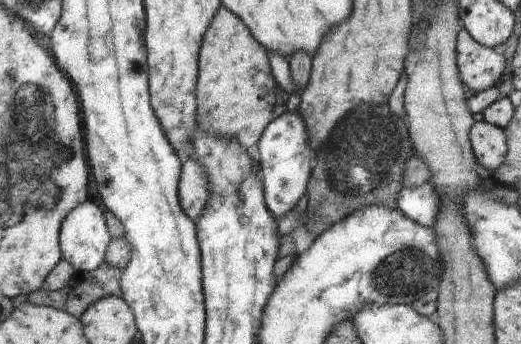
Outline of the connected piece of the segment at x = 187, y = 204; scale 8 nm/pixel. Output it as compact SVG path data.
M198 159L182 161L182 178L179 180L179 200L183 211L193 221L200 219L211 200L211 186L208 185L205 166Z

